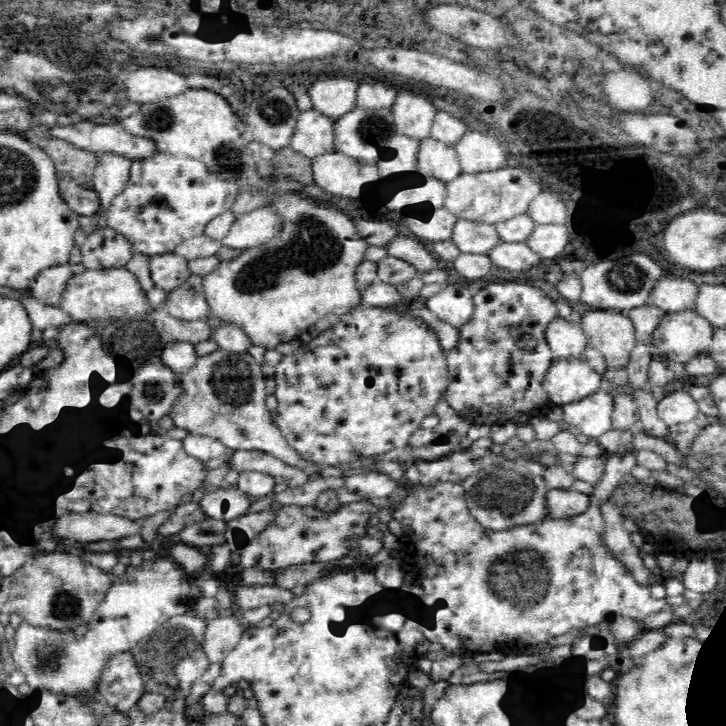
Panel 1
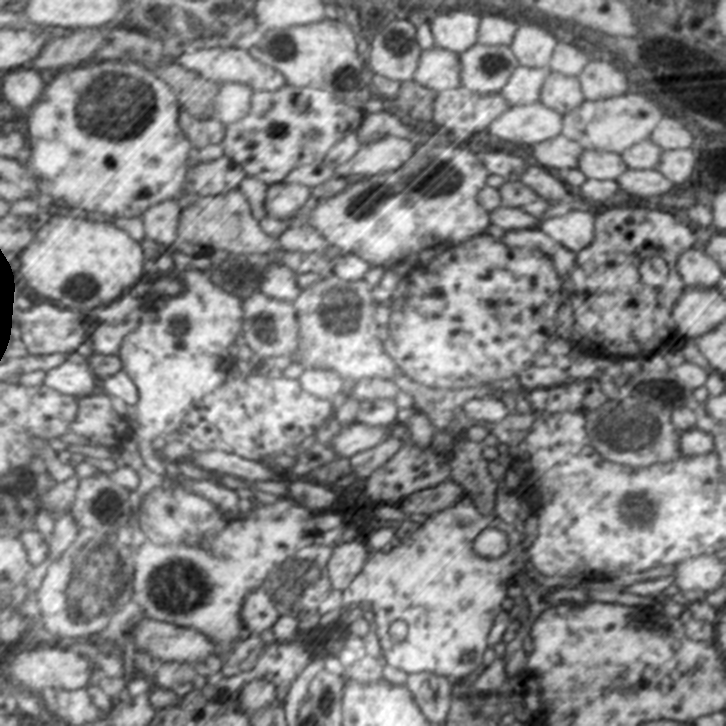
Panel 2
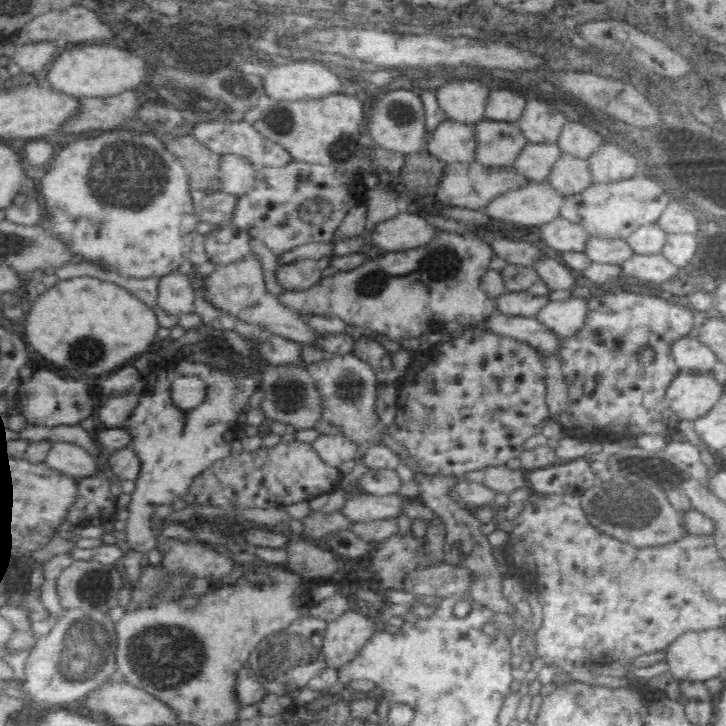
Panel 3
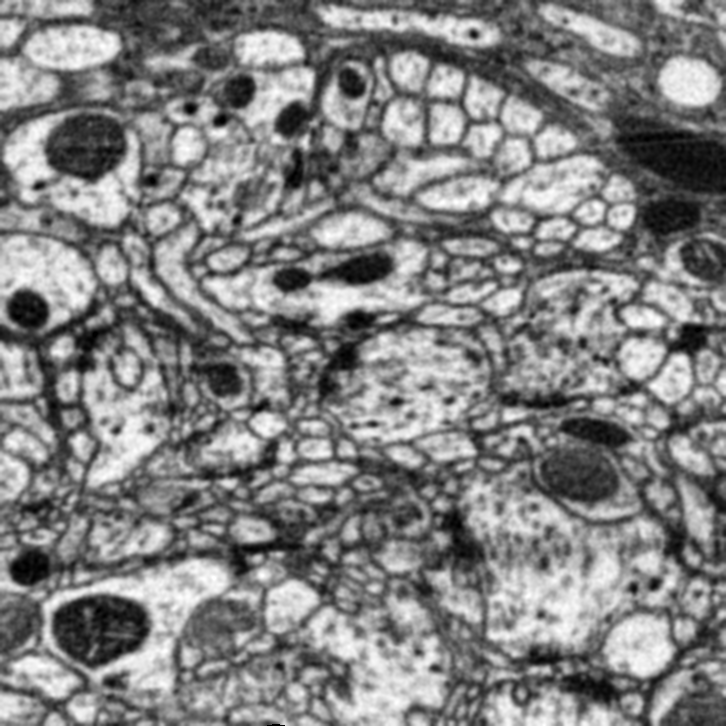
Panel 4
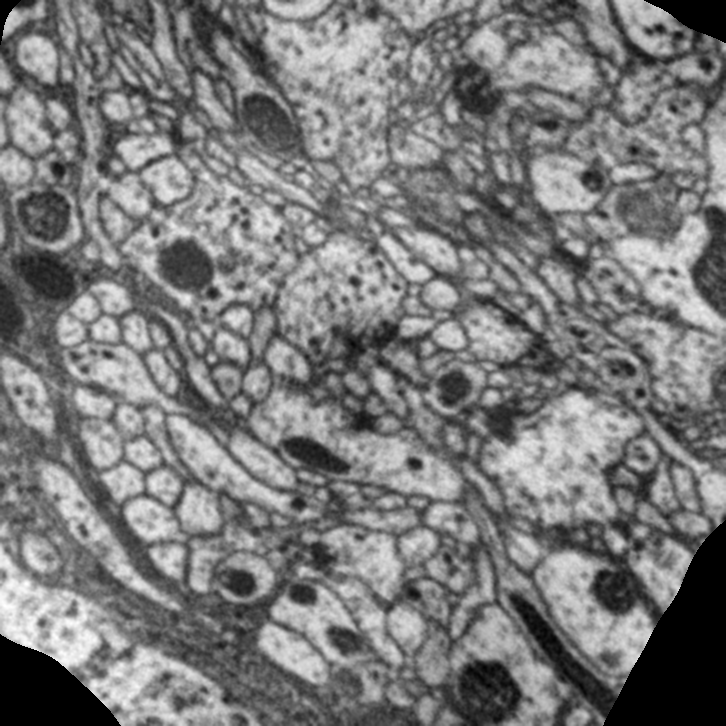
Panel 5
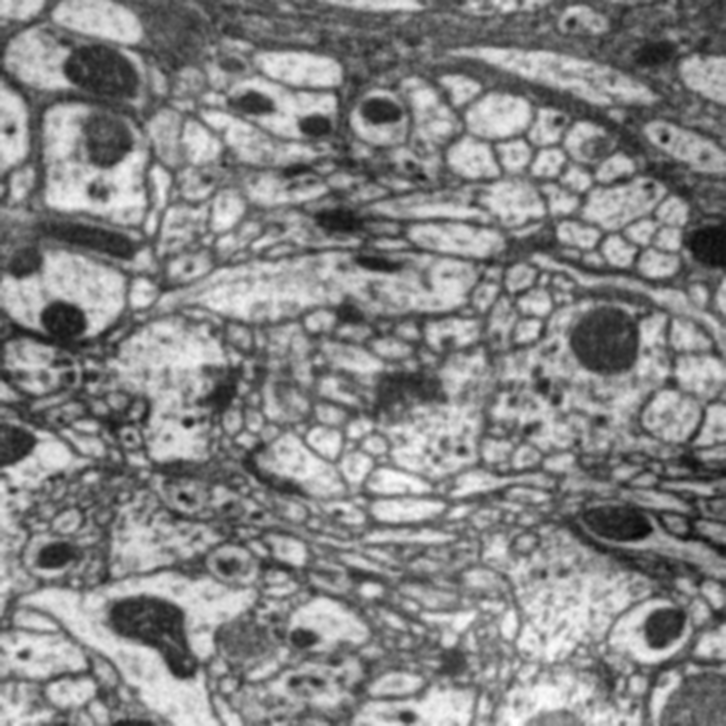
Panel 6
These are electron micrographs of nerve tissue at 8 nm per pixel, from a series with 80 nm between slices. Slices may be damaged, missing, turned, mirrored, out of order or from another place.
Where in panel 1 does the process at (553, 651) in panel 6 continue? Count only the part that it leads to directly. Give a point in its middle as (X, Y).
(487, 591)

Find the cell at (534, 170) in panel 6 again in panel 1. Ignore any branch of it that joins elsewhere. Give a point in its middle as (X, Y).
(403, 152)

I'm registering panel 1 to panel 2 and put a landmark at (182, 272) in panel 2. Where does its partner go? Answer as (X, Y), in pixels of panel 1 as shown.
(76, 344)

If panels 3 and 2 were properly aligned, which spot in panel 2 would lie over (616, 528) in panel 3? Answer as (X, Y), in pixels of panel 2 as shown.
(621, 457)

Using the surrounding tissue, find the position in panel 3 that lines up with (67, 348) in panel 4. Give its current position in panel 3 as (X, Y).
(125, 384)

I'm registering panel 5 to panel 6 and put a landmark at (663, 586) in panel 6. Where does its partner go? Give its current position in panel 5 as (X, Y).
(266, 24)

